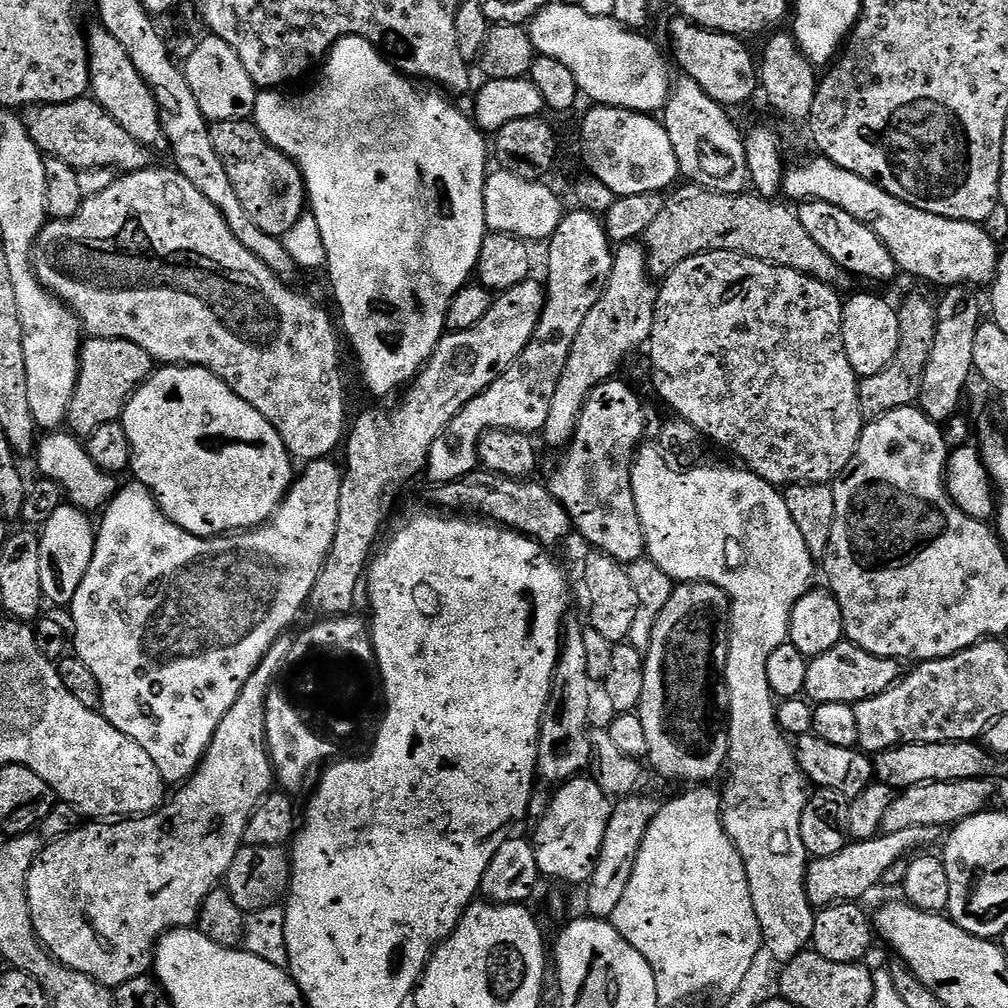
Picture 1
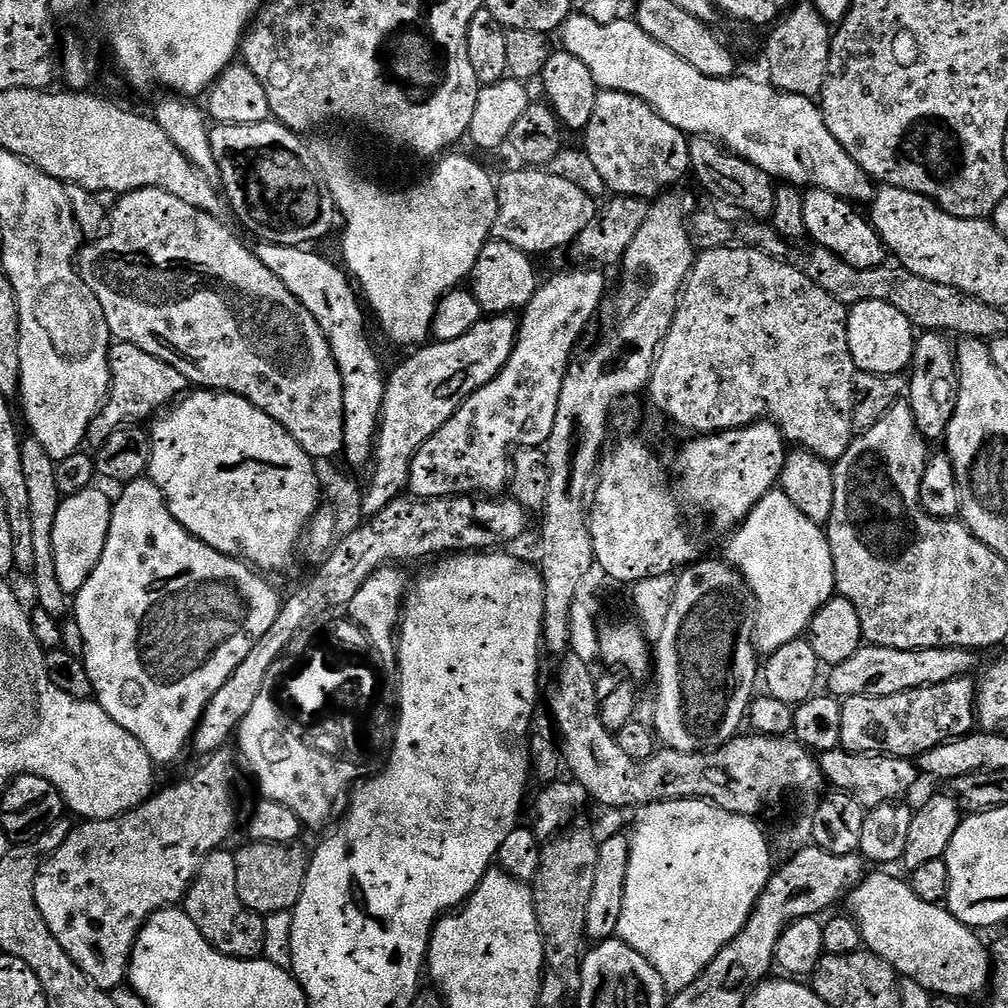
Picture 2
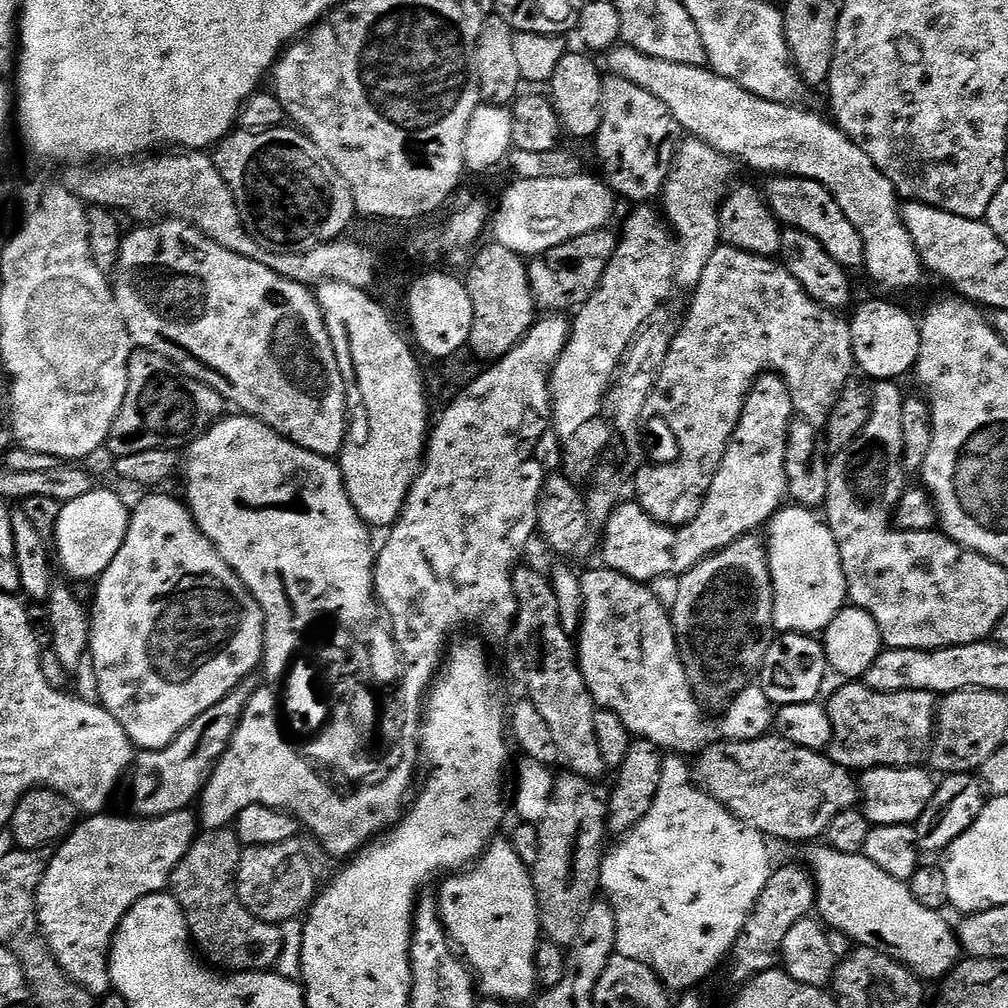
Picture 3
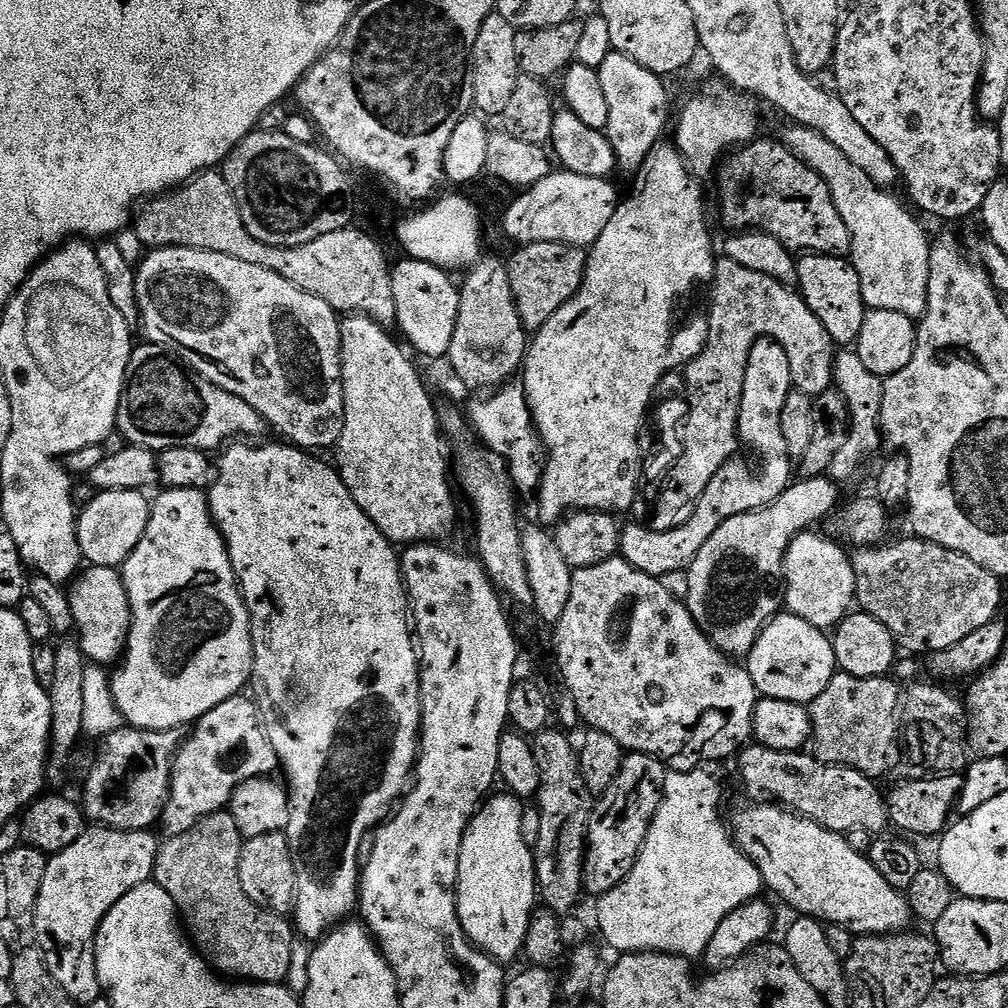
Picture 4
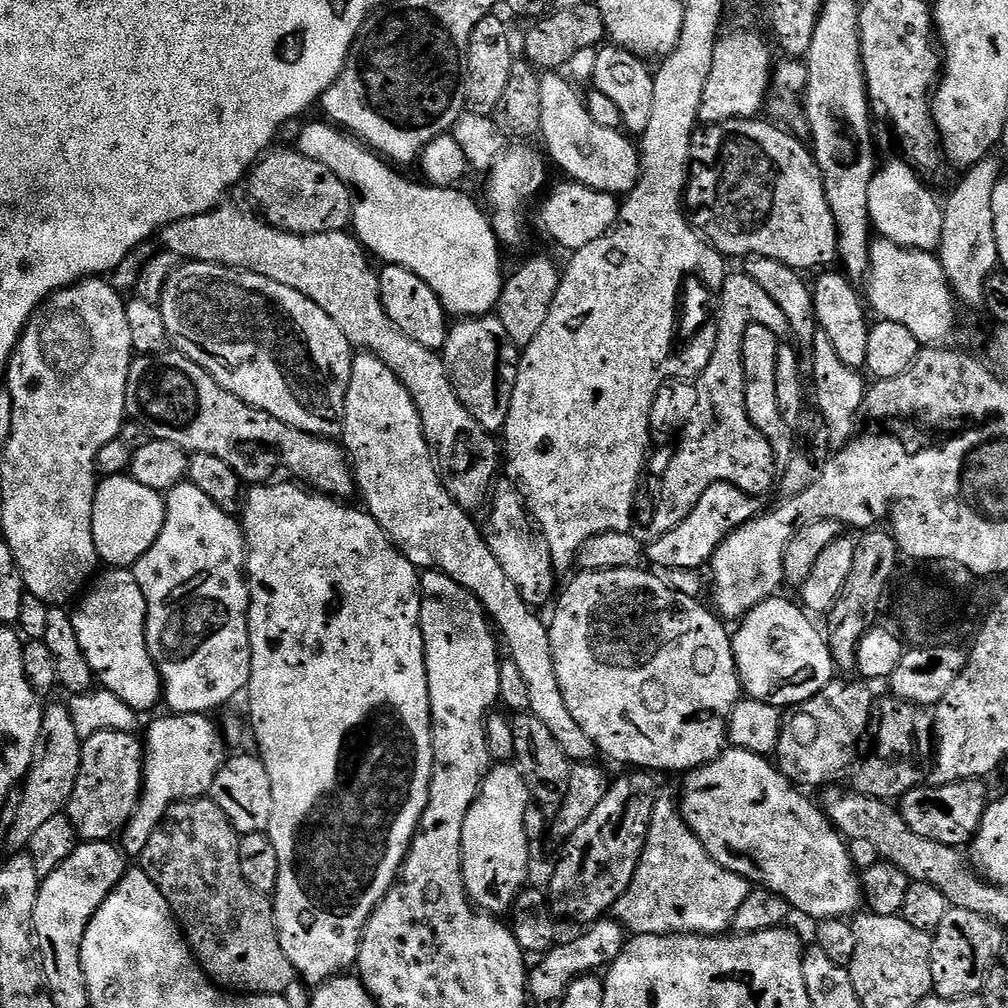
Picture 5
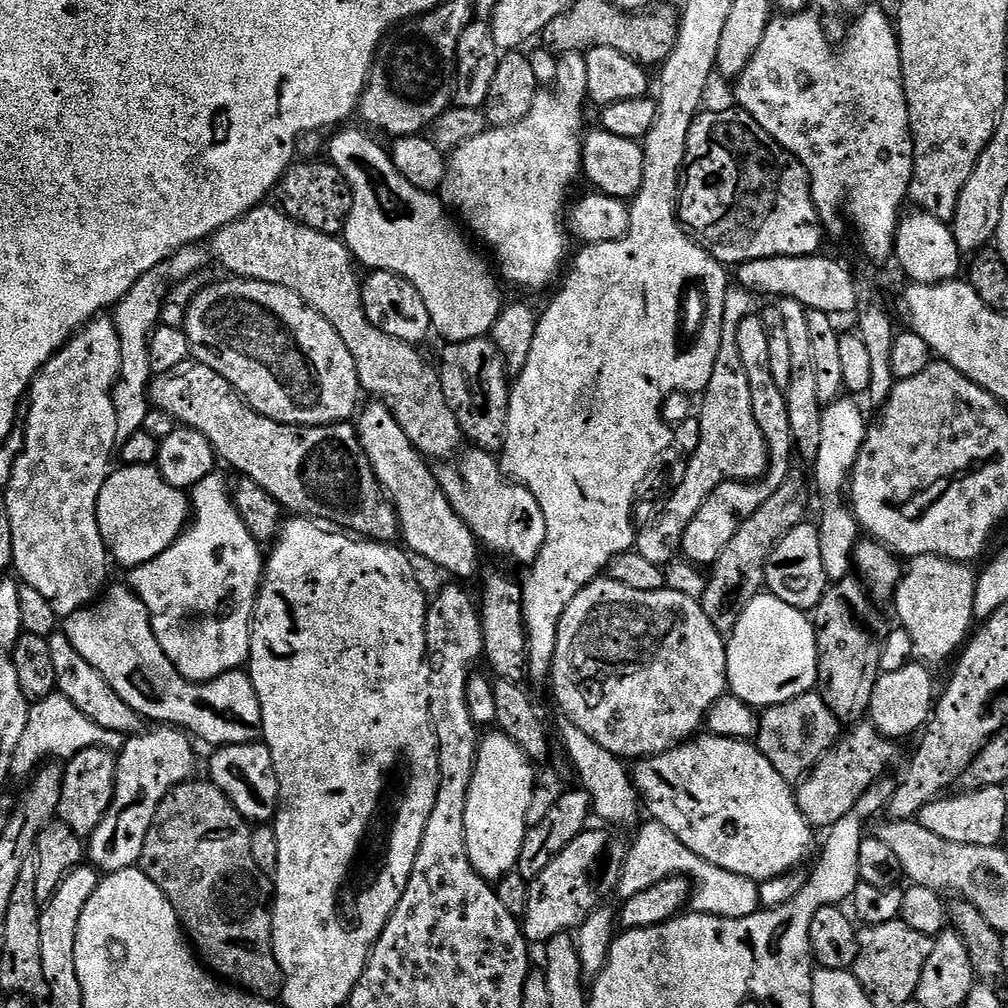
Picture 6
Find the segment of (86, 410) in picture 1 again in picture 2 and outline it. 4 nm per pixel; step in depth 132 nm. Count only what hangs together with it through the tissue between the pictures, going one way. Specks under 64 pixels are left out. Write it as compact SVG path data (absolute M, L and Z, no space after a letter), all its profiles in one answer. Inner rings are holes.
M116 342L109 347L108 365L112 371L112 386L108 389L108 399L88 427L87 443L92 444L93 449L100 448L108 433L116 431L118 426L132 422L128 420L144 420L152 415L155 417L161 410L167 409L190 384L185 376L174 370L174 366L154 358L154 354L146 354L146 350L138 350L138 346L127 342Z

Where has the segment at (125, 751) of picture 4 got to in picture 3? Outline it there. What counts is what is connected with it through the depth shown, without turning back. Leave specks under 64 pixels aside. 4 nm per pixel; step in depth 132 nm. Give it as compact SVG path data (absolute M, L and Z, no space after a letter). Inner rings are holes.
M233 694L222 702L210 706L170 746L162 750L141 751L132 761L130 780L132 776L132 808L137 817L165 816L175 812L185 811L188 803L195 801L200 795L200 789L205 787L206 781L224 751L228 749L228 743L232 741L232 735L240 715L244 713L245 697Z

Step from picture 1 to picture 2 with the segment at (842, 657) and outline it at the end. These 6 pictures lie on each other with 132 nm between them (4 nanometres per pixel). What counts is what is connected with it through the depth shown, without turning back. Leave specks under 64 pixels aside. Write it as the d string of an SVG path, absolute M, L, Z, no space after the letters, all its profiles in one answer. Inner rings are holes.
M861 646L846 662L831 665L827 691L837 698L850 696L889 696L906 690L934 686L959 676L975 673L980 660L971 648L923 648L894 650L882 646Z

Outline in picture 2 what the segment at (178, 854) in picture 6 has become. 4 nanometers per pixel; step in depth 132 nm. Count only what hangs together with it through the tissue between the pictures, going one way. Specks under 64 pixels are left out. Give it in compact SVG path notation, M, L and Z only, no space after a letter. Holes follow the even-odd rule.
M217 850L209 854L197 870L182 907L194 931L202 934L202 938L206 938L214 950L239 960L255 960L263 953L264 920L249 912L238 898L236 857L231 851Z

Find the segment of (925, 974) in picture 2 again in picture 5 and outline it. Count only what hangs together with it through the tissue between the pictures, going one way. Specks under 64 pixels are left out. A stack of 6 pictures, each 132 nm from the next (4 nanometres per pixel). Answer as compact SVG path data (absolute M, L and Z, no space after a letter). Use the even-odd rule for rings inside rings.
M728 746L725 747L724 751L715 760L704 764L701 768L693 768L691 772L683 777L683 780L684 801L678 805L678 811L683 816L684 823L688 825L688 829L702 842L702 846L710 854L710 858L714 858L714 862L718 862L718 866L722 866L726 870L738 874L742 879L748 881L749 885L759 886L767 892L772 892L774 895L780 896L789 904L792 910L795 910L797 913L800 911L804 916L813 916L813 921L816 922L848 918L861 907L862 893L860 890L860 877L858 875L858 869L852 864L851 854L848 852L849 845L846 843L845 837L841 836L832 827L832 821L828 819L827 815L821 809L819 812L804 797L807 795L797 785L793 784L791 780L786 779L780 773L779 767L769 757L759 756L750 750Z

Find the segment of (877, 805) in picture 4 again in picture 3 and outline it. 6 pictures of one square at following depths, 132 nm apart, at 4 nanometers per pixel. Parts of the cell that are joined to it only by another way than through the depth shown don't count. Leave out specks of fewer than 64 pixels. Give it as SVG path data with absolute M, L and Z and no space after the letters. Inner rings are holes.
M769 734L762 737L760 740L734 740L731 742L717 742L711 744L709 748L704 749L699 753L698 759L700 760L694 764L694 780L703 791L707 792L709 796L713 796L722 807L728 812L733 812L744 824L749 824L754 830L758 830L764 837L776 840L816 840L825 835L828 827L840 812L851 809L858 800L858 788L854 783L853 777L850 775L849 769L838 766L832 760L828 759L827 755L811 752L805 748L799 748L789 742L789 740L782 740L775 734Z

